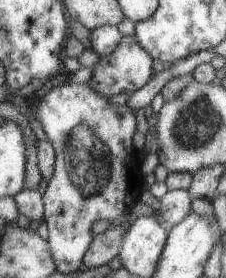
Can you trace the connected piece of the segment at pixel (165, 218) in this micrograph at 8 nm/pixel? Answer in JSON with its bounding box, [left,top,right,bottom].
[161,189,193,230]

